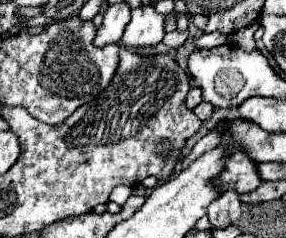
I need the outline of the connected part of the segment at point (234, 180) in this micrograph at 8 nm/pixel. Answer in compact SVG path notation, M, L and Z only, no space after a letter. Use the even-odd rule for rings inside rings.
M241 150L233 152L227 158L227 168L223 170L221 180L223 180L223 190L235 188L239 194L247 194L263 182L257 172L257 162L251 162L247 154L243 154Z

